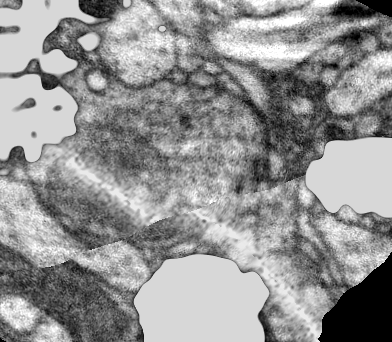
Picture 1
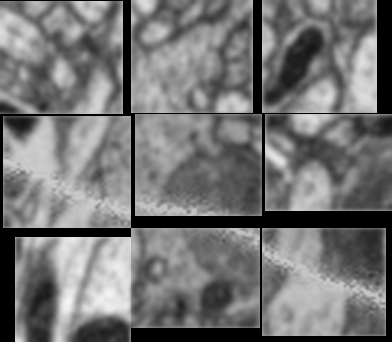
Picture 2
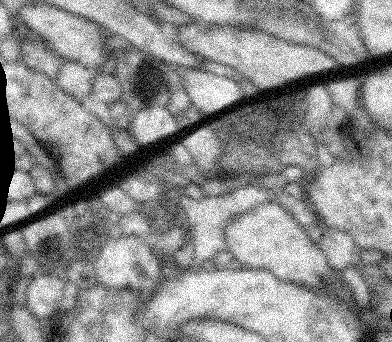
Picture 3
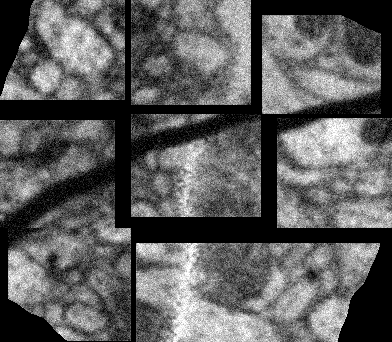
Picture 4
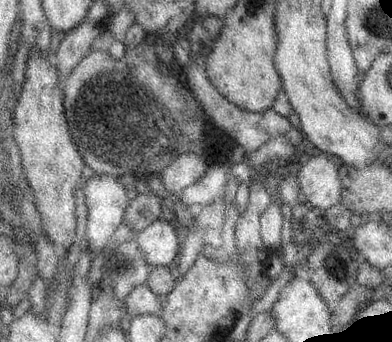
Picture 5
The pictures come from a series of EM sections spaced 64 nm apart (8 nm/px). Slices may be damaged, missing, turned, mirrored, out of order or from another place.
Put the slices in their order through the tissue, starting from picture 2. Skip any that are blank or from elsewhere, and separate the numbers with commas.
2, 1, 4, 5, 3

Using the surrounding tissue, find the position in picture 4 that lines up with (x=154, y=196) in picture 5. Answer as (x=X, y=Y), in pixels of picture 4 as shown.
(x=157, y=171)

